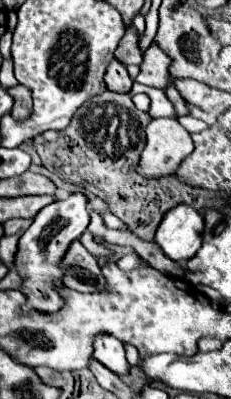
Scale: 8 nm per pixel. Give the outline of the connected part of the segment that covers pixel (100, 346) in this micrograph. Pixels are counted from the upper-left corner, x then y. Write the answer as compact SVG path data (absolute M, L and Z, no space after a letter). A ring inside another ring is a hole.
M99 332L93 340L93 348L95 348L93 356L97 360L101 360L105 366L109 366L109 370L113 370L119 376L127 374L129 364L125 358L125 348L121 346L121 342L113 334Z

